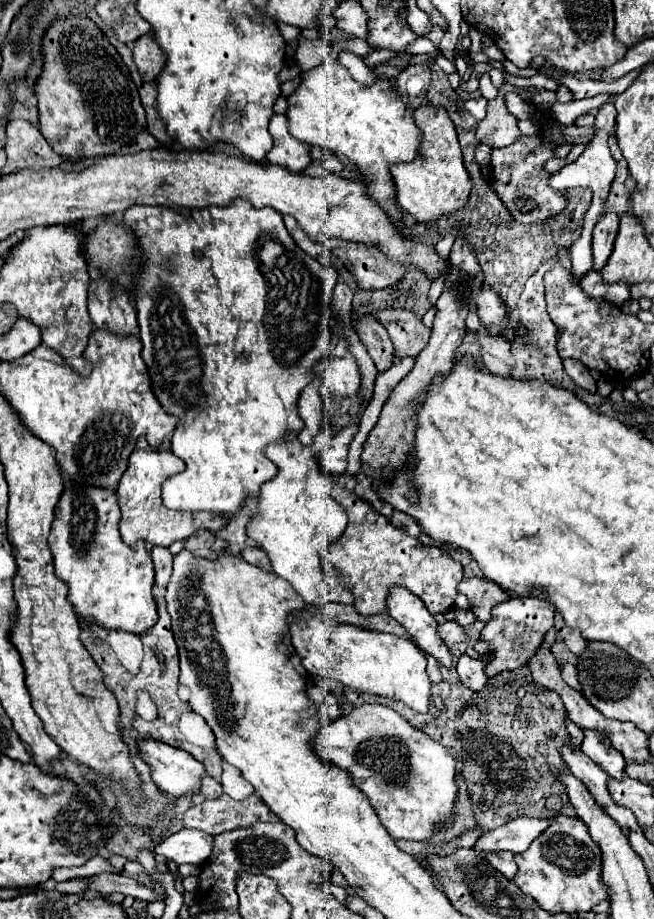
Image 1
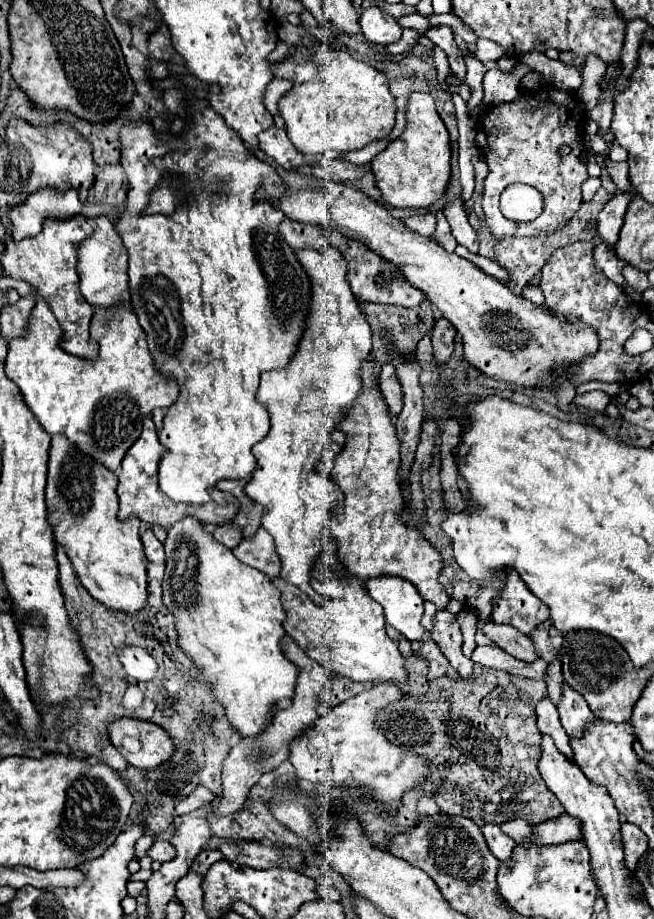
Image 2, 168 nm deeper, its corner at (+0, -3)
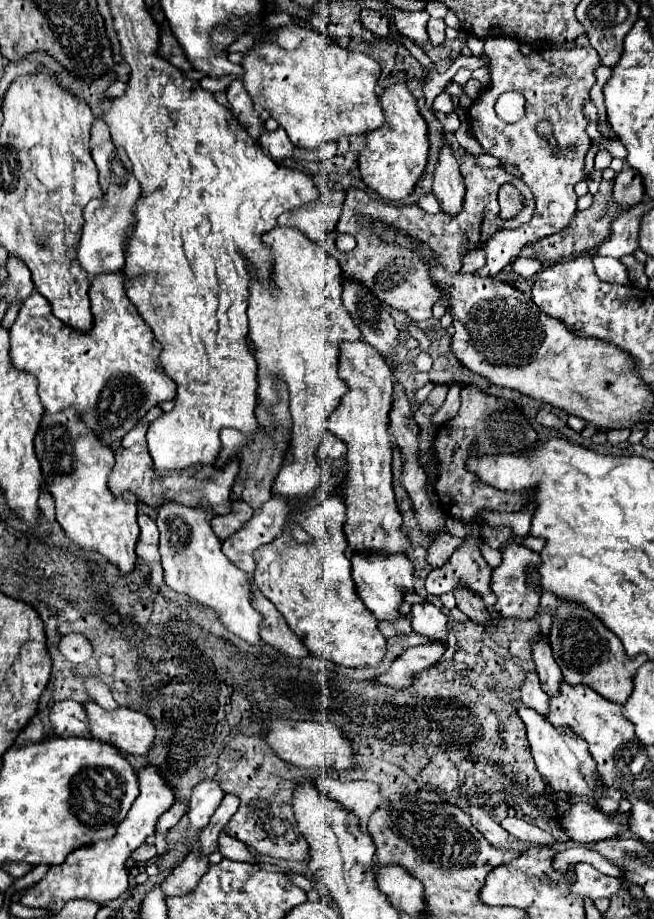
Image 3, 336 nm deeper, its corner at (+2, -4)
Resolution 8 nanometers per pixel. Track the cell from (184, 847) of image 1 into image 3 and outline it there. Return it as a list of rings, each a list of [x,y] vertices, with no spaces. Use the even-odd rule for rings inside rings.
[[[141,844],[137,850],[133,850],[131,860],[135,860],[135,862],[149,862],[155,854],[157,854],[155,846],[151,846],[151,844]]]

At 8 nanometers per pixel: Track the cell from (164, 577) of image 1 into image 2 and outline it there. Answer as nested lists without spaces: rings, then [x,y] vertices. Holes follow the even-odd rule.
[[[147,529],[143,535],[143,545],[145,545],[145,555],[151,563],[163,563],[165,561],[165,551],[163,551],[163,545],[157,541],[157,537],[153,535],[151,529]]]

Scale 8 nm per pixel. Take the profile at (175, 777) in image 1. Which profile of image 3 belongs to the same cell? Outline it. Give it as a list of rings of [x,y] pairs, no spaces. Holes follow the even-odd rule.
[[[87,702],[87,704],[83,704],[83,708],[89,718],[89,732],[95,738],[99,738],[103,742],[111,742],[123,754],[141,756],[141,754],[147,754],[147,750],[151,748],[153,738],[155,738],[155,726],[143,712],[137,712],[131,708],[121,708],[121,706],[111,712],[111,710],[101,708],[97,702]]]

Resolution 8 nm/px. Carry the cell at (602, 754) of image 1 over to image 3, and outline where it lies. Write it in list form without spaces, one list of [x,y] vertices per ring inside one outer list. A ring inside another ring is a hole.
[[[539,634],[539,638],[533,640],[533,662],[535,662],[535,670],[541,678],[541,686],[543,690],[553,696],[557,694],[557,686],[563,680],[563,674],[557,666],[557,662],[553,660],[551,654],[551,646],[547,642],[547,638],[543,634]]]

